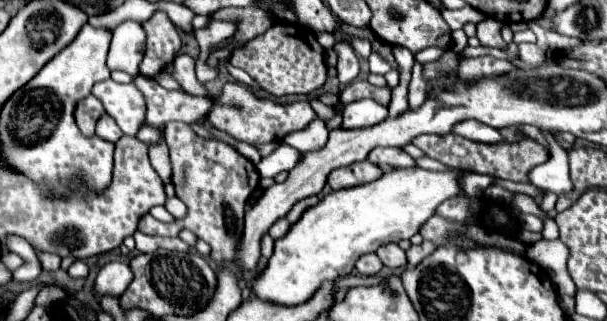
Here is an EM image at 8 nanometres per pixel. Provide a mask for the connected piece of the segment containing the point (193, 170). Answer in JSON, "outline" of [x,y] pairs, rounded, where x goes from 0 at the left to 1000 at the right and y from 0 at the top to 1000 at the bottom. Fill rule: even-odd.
{"outline":[[[298,380],[273,389],[273,449],[283,498],[283,573],[290,586],[290,611],[310,648],[310,667],[300,685],[277,698],[277,735],[293,735],[300,710],[316,717],[349,766],[346,804],[356,822],[382,822],[402,710],[405,629],[428,567],[422,517],[376,449],[326,430],[313,393]]]}

